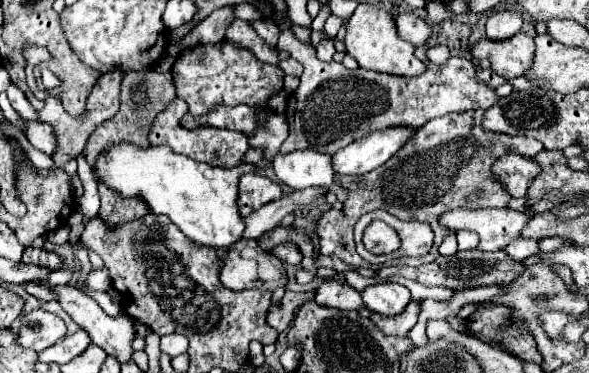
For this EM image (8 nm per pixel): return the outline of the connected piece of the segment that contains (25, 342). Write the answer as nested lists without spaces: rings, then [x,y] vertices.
[[[32,310],[20,318],[20,326],[16,326],[16,342],[22,348],[30,348],[34,352],[42,352],[48,346],[56,344],[60,338],[64,338],[66,326],[62,318],[44,312],[44,310]]]

